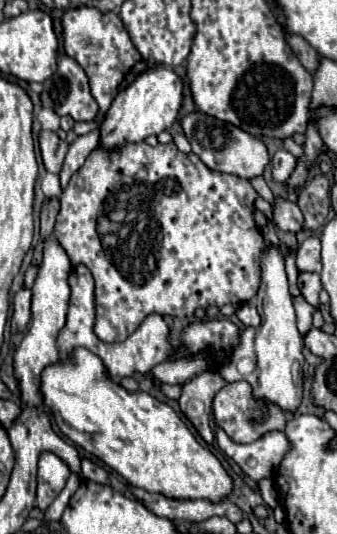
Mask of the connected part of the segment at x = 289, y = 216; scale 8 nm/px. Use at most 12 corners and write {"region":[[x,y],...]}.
{"region":[[275,198],[271,224],[293,234],[303,230],[295,202]]}

